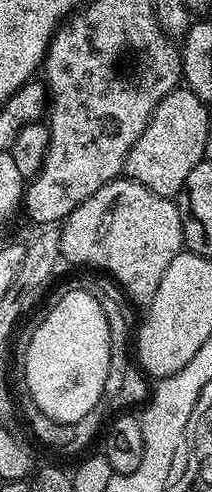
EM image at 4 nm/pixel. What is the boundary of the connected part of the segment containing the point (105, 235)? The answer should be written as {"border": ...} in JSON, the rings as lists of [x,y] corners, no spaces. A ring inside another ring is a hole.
{"border":[[[117,178],[110,181],[102,190],[90,194],[82,206],[75,208],[59,225],[60,255],[72,264],[85,264],[85,269],[100,268],[101,273],[107,274],[130,297],[133,305],[147,306],[158,291],[158,282],[162,282],[162,274],[166,274],[166,266],[174,262],[174,258],[184,248],[182,234],[182,218],[180,205],[175,199],[159,196],[136,180]]]}

